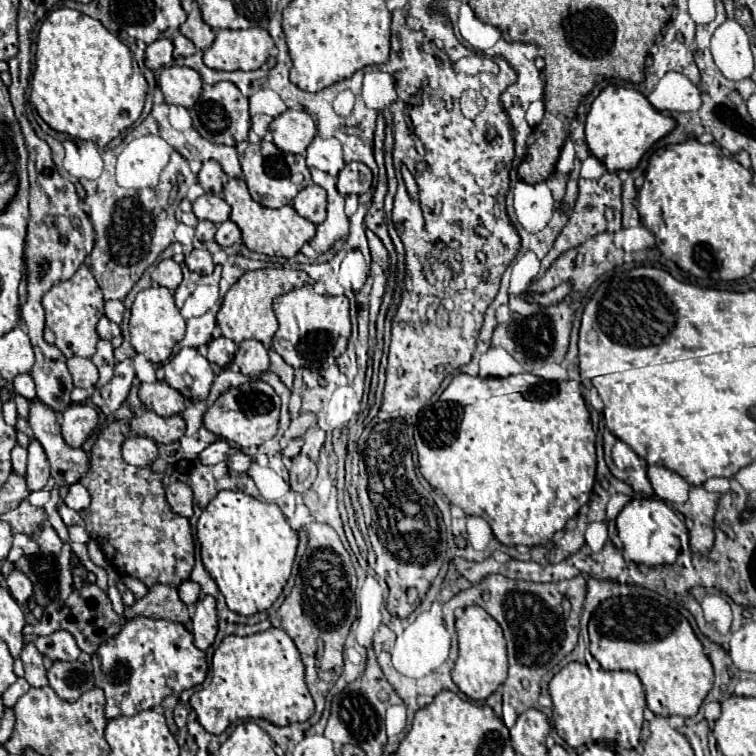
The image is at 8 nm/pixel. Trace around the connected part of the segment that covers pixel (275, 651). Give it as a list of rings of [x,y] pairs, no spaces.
[[[270,628],[252,636],[226,636],[214,652],[212,682],[190,696],[198,722],[210,734],[222,734],[232,722],[264,718],[276,726],[306,722],[314,714],[314,700],[304,682],[304,664],[292,638]]]

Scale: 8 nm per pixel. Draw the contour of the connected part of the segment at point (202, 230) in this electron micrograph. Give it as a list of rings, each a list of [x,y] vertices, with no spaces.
[[[200,222],[196,226],[196,238],[200,242],[206,242],[206,240],[214,240],[214,234],[216,234],[216,226],[212,222]]]

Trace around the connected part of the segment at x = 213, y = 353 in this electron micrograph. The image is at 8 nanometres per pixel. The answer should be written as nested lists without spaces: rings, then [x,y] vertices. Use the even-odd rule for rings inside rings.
[[[220,336],[208,344],[208,356],[206,358],[208,358],[208,362],[214,362],[220,368],[226,368],[232,364],[236,352],[238,352],[238,346],[232,340]]]

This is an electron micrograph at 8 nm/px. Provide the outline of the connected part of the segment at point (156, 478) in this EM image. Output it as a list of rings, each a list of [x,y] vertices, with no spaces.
[[[146,410],[142,416],[134,416],[130,422],[112,422],[98,434],[92,448],[92,472],[80,480],[92,496],[92,504],[80,512],[90,538],[98,542],[118,574],[138,578],[148,588],[152,584],[168,584],[178,588],[190,578],[194,568],[194,538],[188,518],[176,516],[168,508],[163,475],[145,474],[143,469],[125,464],[120,446],[130,434],[148,436],[156,442],[176,442],[184,430],[186,424],[180,414],[162,418],[152,410]]]

